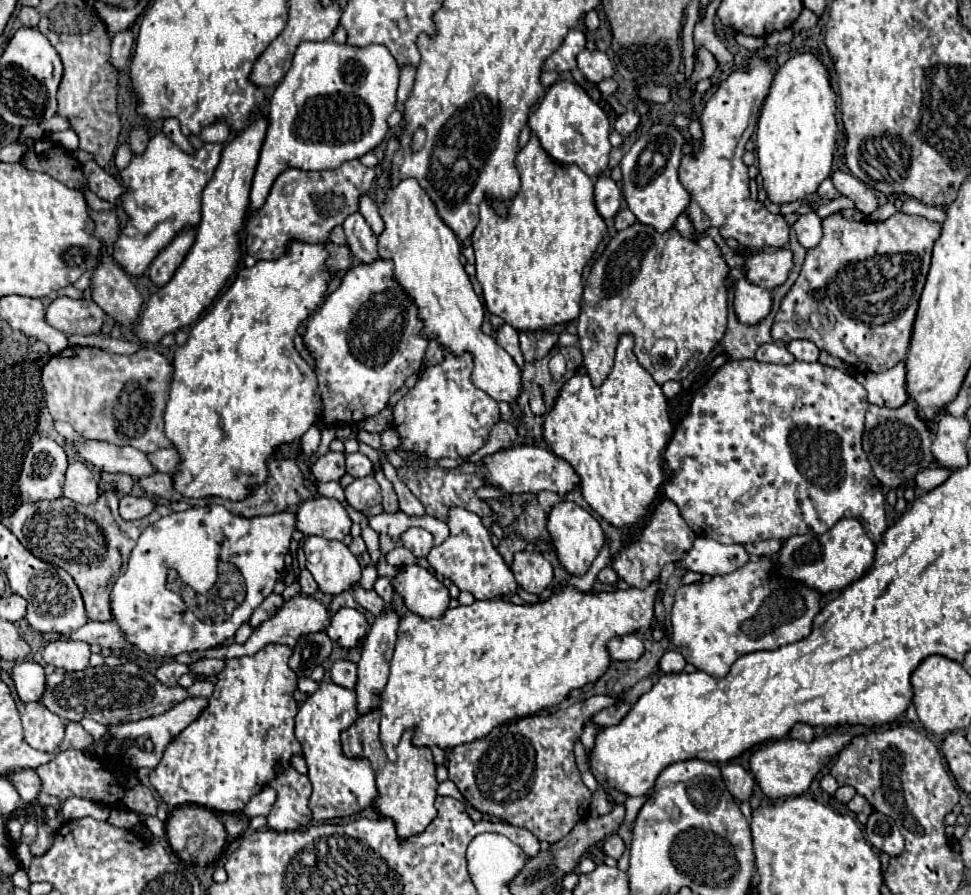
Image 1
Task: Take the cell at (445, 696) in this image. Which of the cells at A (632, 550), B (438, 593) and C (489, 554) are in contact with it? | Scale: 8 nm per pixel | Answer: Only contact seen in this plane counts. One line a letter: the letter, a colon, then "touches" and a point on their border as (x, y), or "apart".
A: touches (647, 587)
B: touches (423, 617)
C: touches (484, 599)

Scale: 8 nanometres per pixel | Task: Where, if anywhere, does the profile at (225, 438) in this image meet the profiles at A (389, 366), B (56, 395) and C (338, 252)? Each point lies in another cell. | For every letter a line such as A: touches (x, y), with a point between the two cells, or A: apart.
A: touches (317, 390)
B: touches (165, 406)
C: touches (325, 260)

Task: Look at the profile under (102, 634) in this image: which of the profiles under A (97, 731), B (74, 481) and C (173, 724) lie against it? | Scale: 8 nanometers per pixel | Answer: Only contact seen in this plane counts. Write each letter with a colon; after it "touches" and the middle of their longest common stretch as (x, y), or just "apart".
A: apart
B: apart
C: apart

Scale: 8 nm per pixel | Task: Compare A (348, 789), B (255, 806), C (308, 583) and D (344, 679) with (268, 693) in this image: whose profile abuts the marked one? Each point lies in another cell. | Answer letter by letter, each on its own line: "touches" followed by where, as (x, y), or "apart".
A: touches (294, 731)
B: touches (251, 797)
C: apart
D: apart

